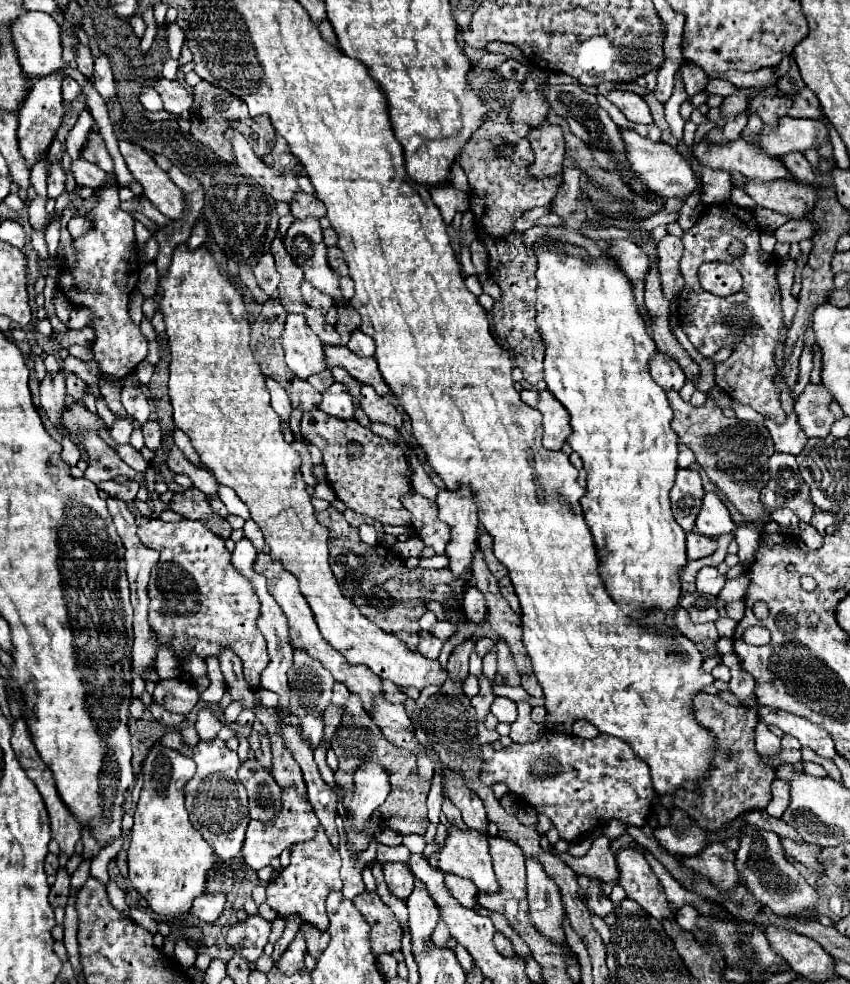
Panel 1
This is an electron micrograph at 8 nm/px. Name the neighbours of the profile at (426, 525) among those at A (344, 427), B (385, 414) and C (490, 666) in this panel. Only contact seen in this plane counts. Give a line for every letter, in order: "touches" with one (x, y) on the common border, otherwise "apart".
A: touches (405, 507)
B: apart
C: apart

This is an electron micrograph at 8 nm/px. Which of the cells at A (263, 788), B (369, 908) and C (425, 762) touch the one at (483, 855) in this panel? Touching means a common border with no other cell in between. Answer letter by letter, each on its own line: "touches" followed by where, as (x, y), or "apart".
A: apart
B: apart
C: apart

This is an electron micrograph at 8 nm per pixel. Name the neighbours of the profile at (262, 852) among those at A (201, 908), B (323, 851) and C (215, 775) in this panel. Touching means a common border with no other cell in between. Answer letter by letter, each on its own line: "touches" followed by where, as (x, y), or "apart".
A: apart
B: touches (307, 841)
C: touches (244, 837)

